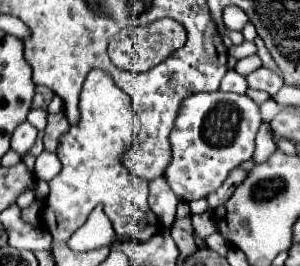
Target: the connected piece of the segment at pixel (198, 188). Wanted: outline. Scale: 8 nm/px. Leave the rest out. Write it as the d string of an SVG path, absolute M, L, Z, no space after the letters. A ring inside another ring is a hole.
M195 93L181 105L173 133L169 135L173 147L173 161L165 169L165 177L181 201L203 199L213 193L231 169L241 161L251 159L255 151L255 135L261 125L259 105L247 95L239 93Z

